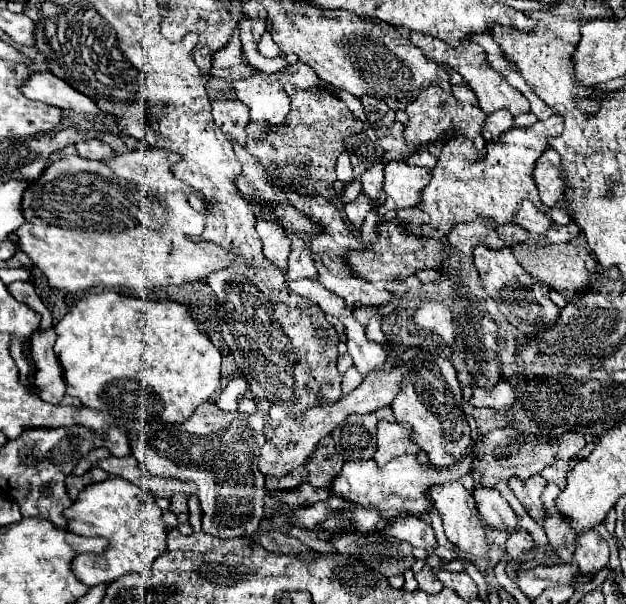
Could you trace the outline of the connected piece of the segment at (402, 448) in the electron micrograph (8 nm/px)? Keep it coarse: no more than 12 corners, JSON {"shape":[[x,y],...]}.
{"shape":[[379,421],[377,465],[419,453],[405,423]]}

